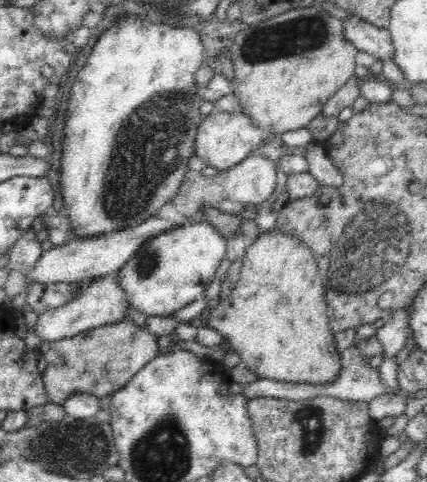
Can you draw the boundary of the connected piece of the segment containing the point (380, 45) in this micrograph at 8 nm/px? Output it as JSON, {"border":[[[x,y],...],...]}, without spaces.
{"border":[[[351,17],[349,21],[345,21],[344,27],[345,39],[358,51],[365,51],[382,63],[393,60],[394,47],[389,29],[377,28],[359,17]]]}

